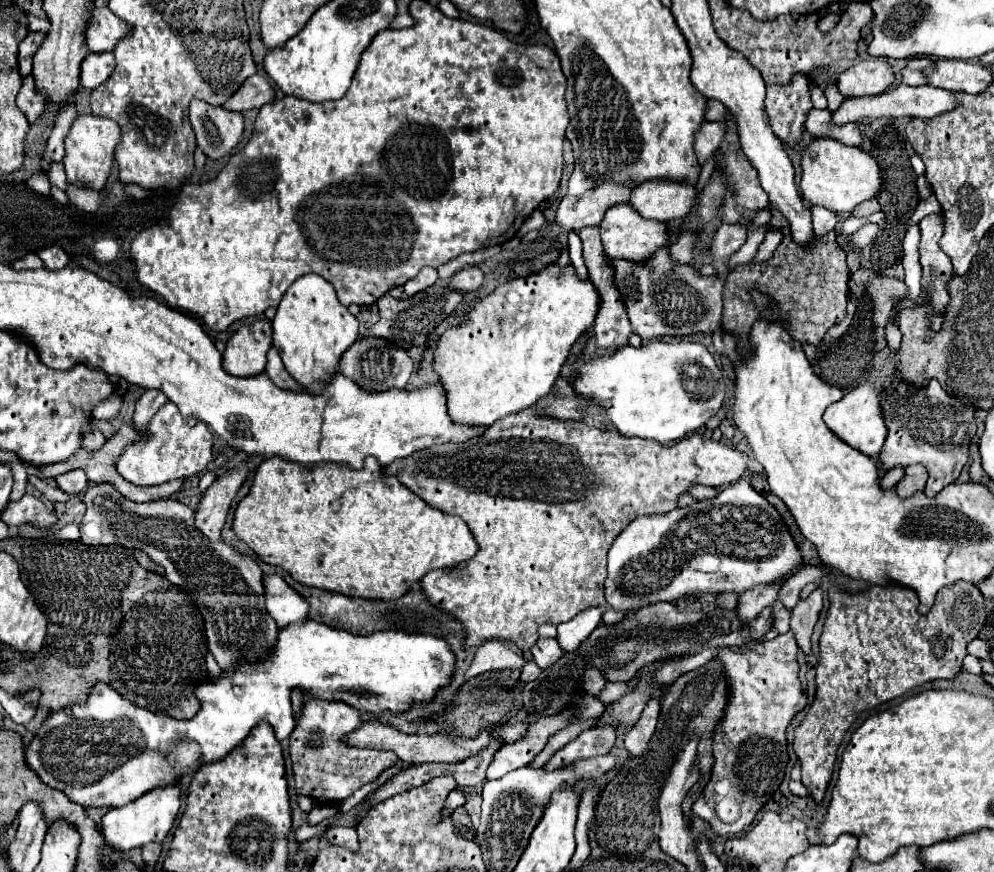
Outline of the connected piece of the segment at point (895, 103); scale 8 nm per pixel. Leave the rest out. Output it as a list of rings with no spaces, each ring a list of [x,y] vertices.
[[[898,85],[890,87],[882,95],[874,97],[860,97],[860,99],[846,99],[846,103],[832,113],[832,119],[836,125],[844,125],[850,121],[860,121],[860,119],[876,119],[876,117],[920,117],[920,119],[932,119],[936,115],[942,115],[946,111],[952,111],[958,107],[958,99],[952,91],[938,89],[932,85],[922,85],[922,87],[910,87],[910,85]]]

